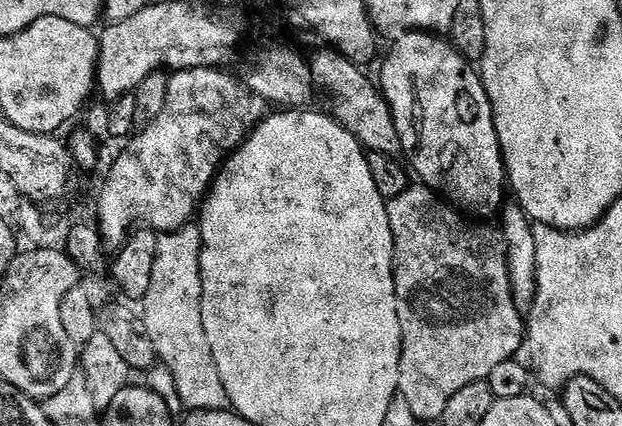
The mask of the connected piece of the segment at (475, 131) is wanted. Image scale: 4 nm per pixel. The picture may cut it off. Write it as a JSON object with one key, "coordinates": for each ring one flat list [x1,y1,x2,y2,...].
{"coordinates":[[410,31,390,44,391,52,384,54,383,68,379,71,378,86,391,106,395,125,400,129,415,126,415,156,410,166,419,174,418,182,430,187,436,195,471,217,491,215,505,202,507,173,495,128,495,118,483,76,446,38,425,31]]}

